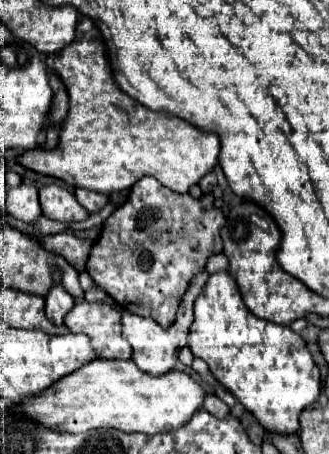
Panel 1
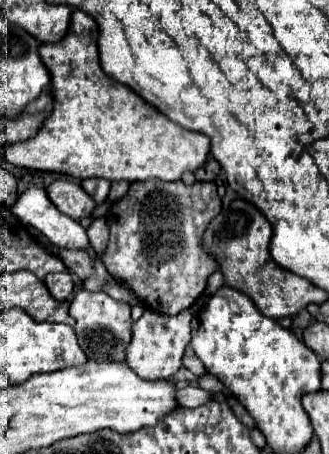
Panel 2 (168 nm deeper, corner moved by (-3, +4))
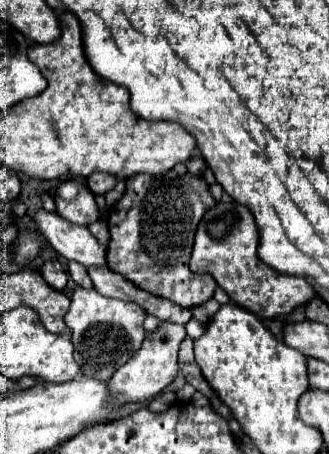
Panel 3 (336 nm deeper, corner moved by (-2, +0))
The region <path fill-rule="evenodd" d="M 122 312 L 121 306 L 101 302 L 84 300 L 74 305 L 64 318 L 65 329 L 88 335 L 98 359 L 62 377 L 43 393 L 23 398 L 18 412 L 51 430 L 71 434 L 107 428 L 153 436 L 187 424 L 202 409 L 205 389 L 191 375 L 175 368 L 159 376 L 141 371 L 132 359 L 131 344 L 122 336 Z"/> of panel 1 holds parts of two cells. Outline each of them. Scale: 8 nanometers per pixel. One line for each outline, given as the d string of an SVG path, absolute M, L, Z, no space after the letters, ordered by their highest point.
M84 300L67 313L64 326L68 332L88 335L98 358L126 360L132 358L133 348L122 336L122 312L121 306Z
M98 358L62 377L43 393L23 398L17 410L42 426L71 434L107 428L153 436L187 424L202 409L206 396L202 385L185 371L174 368L163 375L149 375L132 358Z

